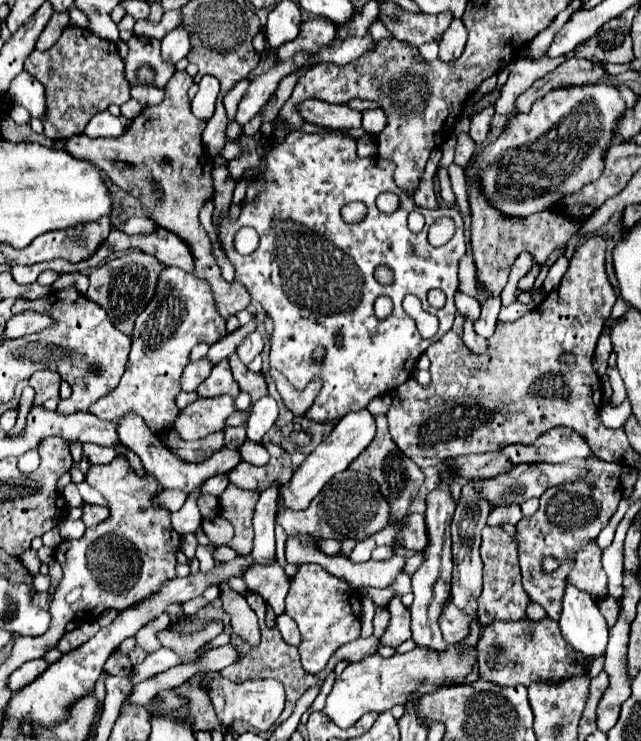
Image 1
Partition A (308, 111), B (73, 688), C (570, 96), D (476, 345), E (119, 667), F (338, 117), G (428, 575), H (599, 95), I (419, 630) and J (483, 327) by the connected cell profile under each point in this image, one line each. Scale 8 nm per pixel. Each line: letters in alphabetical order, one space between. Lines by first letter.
A F
B
C H
D
E
G I
J

